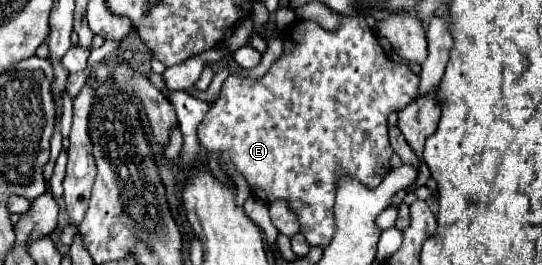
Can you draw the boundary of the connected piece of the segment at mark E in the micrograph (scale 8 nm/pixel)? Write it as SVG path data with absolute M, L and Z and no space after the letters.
M342 17L340 25L336 31L326 31L320 27L318 21L314 19L298 19L294 21L284 33L282 33L282 41L284 41L284 53L276 59L276 63L270 67L270 71L260 79L260 81L250 81L250 79L242 79L242 77L228 77L220 99L216 99L210 107L210 111L206 113L206 117L202 119L200 127L198 127L198 139L200 145L206 151L218 151L224 159L232 161L236 165L236 169L246 177L246 181L252 187L252 193L264 201L264 203L274 203L278 199L286 201L290 205L292 211L296 211L298 221L300 221L300 233L306 237L308 247L326 247L334 235L334 217L332 217L332 203L334 203L334 179L338 175L350 175L354 179L358 179L360 183L364 183L366 187L374 189L380 185L380 181L386 177L386 173L390 171L390 157L394 155L390 141L388 141L388 115L394 111L404 109L408 103L412 103L418 95L418 75L414 75L408 65L396 65L392 63L384 49L380 47L376 33L368 27L364 17Z

